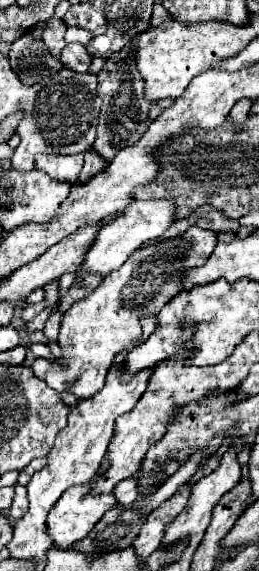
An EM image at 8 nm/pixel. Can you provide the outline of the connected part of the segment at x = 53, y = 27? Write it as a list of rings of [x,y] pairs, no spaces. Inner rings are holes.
[[[53,16],[49,22],[47,22],[47,26],[45,26],[45,30],[43,30],[43,42],[45,42],[45,46],[47,46],[47,50],[51,52],[51,56],[55,56],[57,60],[59,60],[59,56],[61,56],[61,50],[65,48],[65,30],[67,30],[67,26],[63,24],[63,20],[61,18],[57,18],[57,16]]]

